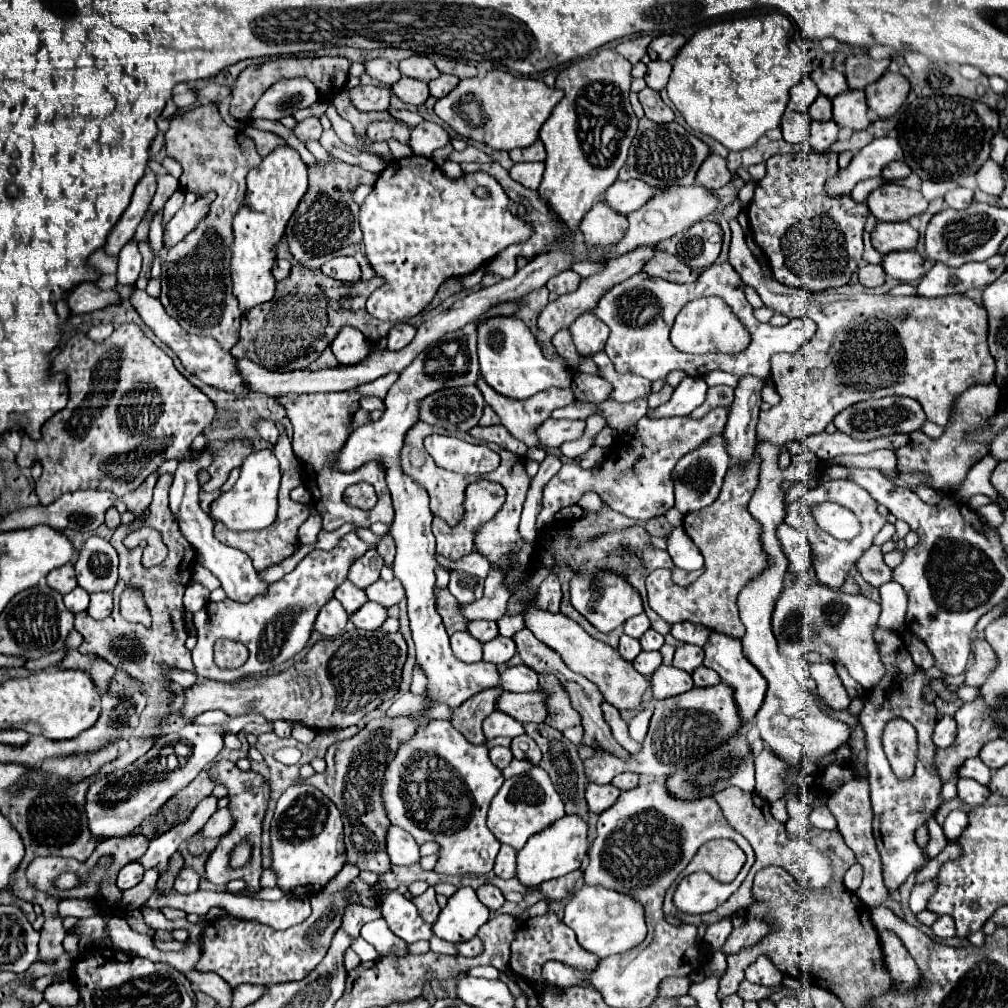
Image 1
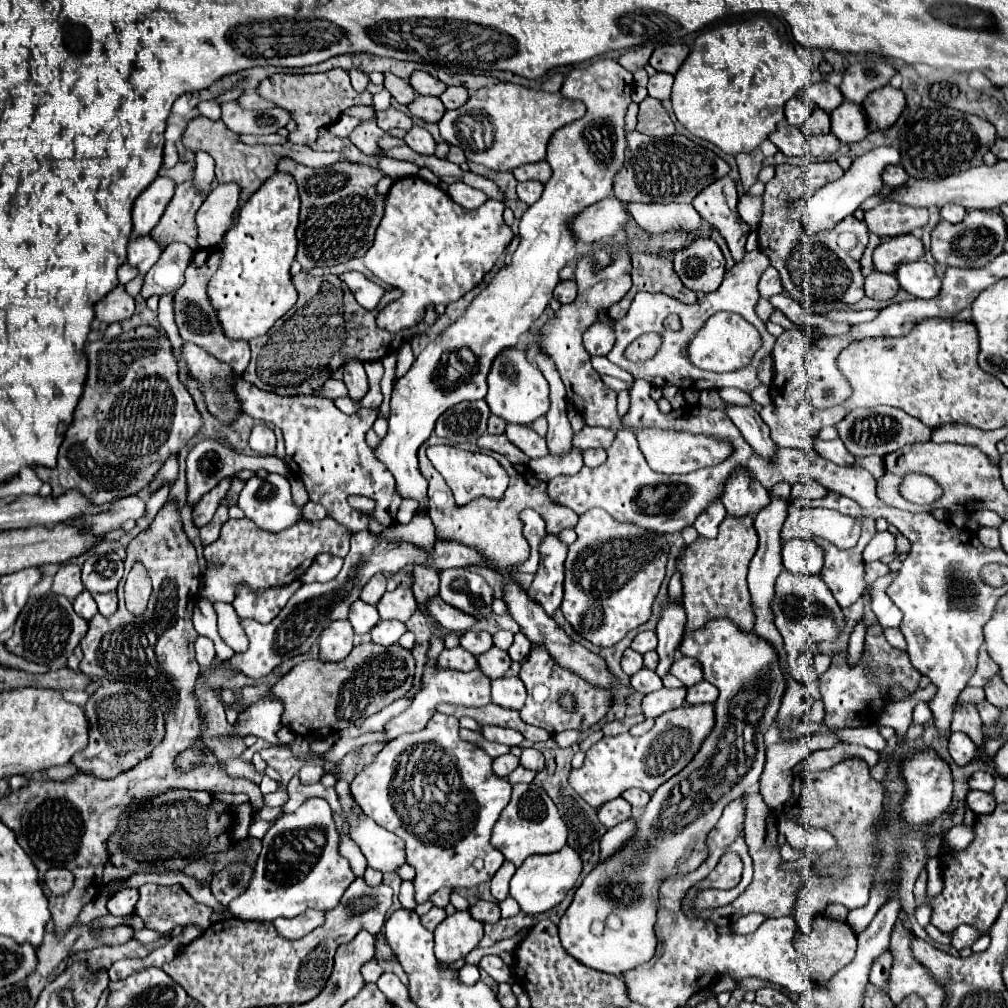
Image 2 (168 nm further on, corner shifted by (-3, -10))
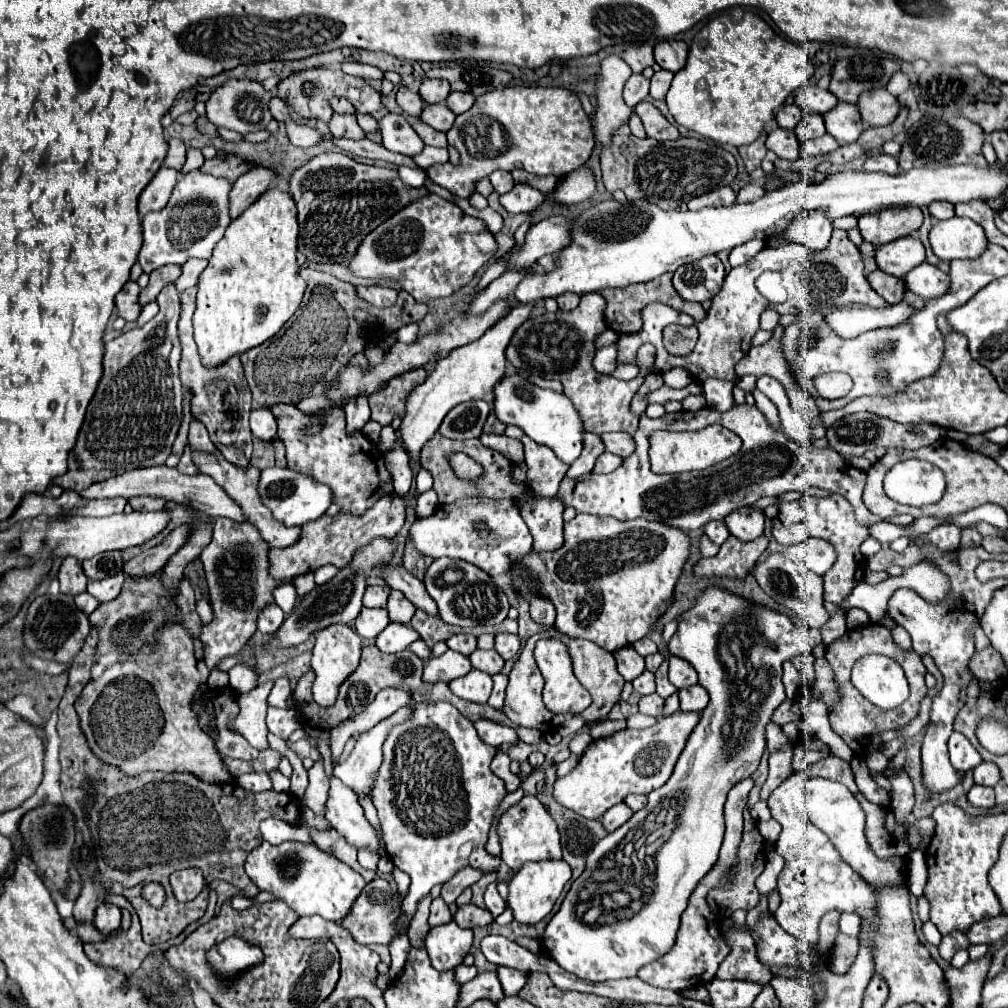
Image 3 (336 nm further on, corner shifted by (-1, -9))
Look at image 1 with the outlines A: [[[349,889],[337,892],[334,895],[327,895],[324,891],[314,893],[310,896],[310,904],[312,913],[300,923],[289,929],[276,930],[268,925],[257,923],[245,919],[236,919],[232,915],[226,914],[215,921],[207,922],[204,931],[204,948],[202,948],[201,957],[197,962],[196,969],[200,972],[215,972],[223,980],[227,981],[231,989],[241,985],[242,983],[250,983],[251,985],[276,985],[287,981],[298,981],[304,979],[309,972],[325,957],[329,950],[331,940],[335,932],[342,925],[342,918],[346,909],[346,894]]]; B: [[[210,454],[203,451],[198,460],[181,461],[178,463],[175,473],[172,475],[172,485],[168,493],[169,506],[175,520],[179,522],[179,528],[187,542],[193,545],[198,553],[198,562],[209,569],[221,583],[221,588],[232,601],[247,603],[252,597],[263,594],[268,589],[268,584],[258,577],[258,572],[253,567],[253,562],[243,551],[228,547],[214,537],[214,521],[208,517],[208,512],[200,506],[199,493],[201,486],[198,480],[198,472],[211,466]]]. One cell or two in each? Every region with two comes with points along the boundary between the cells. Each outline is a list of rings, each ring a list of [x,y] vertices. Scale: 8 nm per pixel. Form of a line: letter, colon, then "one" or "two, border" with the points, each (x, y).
A: one
B: one

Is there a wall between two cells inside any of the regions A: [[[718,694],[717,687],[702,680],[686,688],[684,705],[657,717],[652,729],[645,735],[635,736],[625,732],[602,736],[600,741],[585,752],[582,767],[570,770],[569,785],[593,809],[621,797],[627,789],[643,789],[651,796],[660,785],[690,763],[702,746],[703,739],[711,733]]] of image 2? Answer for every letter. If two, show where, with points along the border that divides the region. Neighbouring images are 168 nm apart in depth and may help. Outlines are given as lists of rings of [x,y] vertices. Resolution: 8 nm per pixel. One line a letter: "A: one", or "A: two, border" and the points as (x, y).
A: two, border (685, 704), (700, 704), (714, 704)

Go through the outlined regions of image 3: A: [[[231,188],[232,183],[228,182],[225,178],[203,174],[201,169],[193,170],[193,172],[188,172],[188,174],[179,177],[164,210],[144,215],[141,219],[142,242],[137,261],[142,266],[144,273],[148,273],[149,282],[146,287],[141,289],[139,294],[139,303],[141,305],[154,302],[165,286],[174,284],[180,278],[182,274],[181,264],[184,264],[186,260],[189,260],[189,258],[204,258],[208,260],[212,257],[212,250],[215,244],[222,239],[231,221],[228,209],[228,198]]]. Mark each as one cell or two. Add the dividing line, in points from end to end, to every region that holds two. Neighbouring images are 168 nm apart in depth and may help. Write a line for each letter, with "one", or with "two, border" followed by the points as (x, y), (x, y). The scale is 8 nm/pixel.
A: two, border (180, 264), (165, 263), (156, 267), (148, 274)

